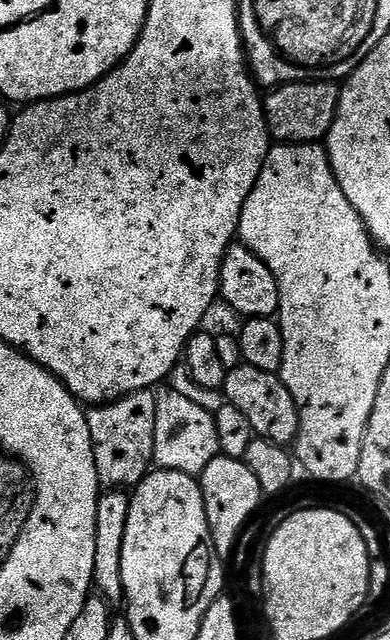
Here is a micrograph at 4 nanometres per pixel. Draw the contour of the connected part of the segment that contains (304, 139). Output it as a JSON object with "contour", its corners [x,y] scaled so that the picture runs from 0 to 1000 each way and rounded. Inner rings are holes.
{"contour":[[[756,127],[741,133],[710,133],[697,145],[674,153],[677,184],[687,194],[687,211],[700,222],[723,227],[797,227],[833,219],[862,184],[872,159],[874,134],[849,127]]]}

